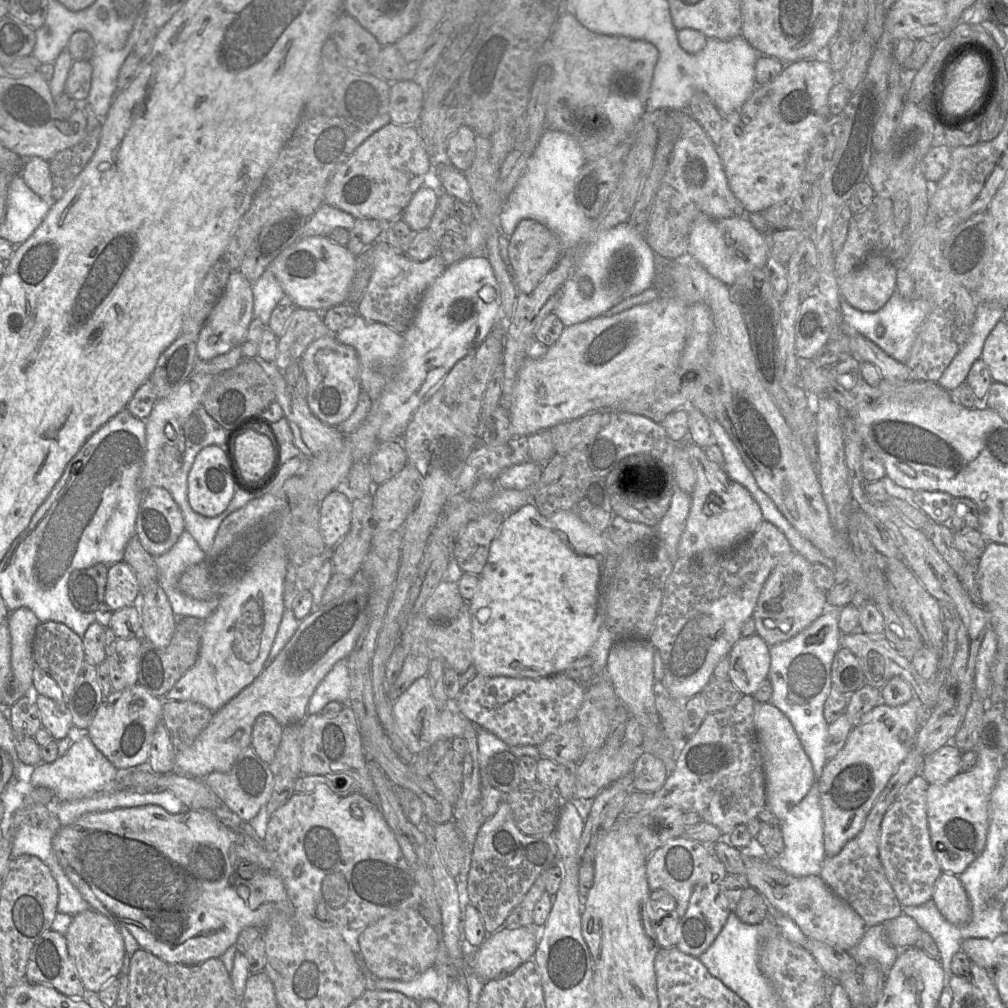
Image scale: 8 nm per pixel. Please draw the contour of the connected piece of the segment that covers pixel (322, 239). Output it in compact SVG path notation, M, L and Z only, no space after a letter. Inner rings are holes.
M309 236L281 251L267 268L297 307L324 312L346 302L355 274L355 263L356 256L346 246L336 244L326 236Z

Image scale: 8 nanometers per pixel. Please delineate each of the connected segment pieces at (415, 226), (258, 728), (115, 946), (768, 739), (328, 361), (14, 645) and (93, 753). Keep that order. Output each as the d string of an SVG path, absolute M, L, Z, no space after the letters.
M423 185L412 197L401 219L414 232L429 228L438 205L439 193Z
M261 714L252 728L251 747L267 764L271 764L280 744L283 726L270 714Z
M87 909L73 916L65 937L68 953L86 992L99 993L111 979L121 975L125 946L116 922L98 911Z
M756 702L754 723L761 746L766 783L766 802L776 819L782 821L787 813L807 795L814 783L811 761L788 717L770 702Z
M332 333L314 340L299 359L301 374L307 379L307 403L322 422L337 426L350 417L356 408L361 389L360 363L356 350L340 343Z
M27 607L9 613L7 624L11 636L11 673L24 689L24 695L33 689L33 641L39 619Z
M88 734L73 742L67 752L52 763L34 767L29 783L33 787L45 787L54 793L57 801L71 801L105 791L120 791L123 787L111 786L118 769L95 747Z

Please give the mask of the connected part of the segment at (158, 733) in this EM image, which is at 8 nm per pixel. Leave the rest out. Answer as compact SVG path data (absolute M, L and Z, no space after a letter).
M160 721L155 728L149 751L149 769L156 774L171 773L176 752L164 723Z

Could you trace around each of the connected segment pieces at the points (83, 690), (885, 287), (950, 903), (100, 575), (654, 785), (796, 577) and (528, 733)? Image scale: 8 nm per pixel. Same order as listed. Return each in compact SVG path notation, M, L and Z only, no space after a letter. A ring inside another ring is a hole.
M85 660L67 703L73 726L87 730L103 700L97 666Z
M869 255L856 269L839 277L841 296L862 312L877 312L897 291L897 266L884 255Z
M942 872L935 883L932 899L951 924L963 926L971 920L971 903L957 875Z
M102 563L74 571L68 581L68 594L74 607L95 612L104 602L108 566Z
M642 753L631 773L632 787L640 792L659 790L668 777L665 764L650 753Z
M797 552L783 558L766 579L754 608L756 634L769 646L785 642L796 636L814 622L827 608L826 592L820 590L813 581L812 564Z
M477 673L460 690L456 701L451 703L460 715L477 728L487 730L508 745L539 746L561 725L576 719L586 687L565 673L541 678L484 676Z

